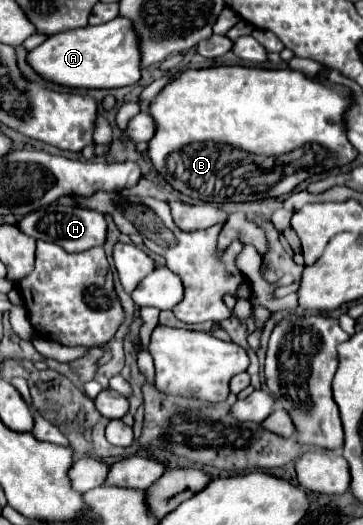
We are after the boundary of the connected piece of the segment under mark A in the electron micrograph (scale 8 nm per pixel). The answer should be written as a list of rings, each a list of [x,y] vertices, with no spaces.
[[[117,17],[105,25],[87,25],[63,35],[49,37],[43,45],[29,51],[29,65],[45,79],[85,89],[113,89],[133,85],[141,79],[139,37],[129,19]]]

